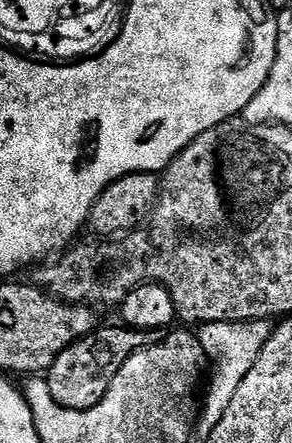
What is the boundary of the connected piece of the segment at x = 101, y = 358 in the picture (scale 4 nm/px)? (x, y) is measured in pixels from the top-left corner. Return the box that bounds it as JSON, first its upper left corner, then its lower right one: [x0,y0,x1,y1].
[45,325,163,409]

